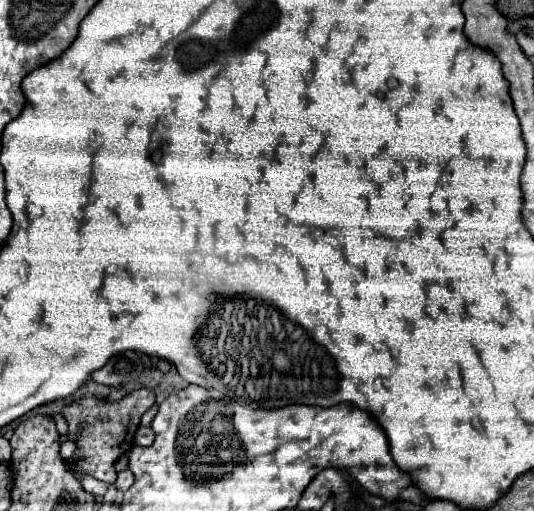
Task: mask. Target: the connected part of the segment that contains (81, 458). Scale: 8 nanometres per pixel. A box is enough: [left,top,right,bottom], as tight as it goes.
[64,389,154,483]

